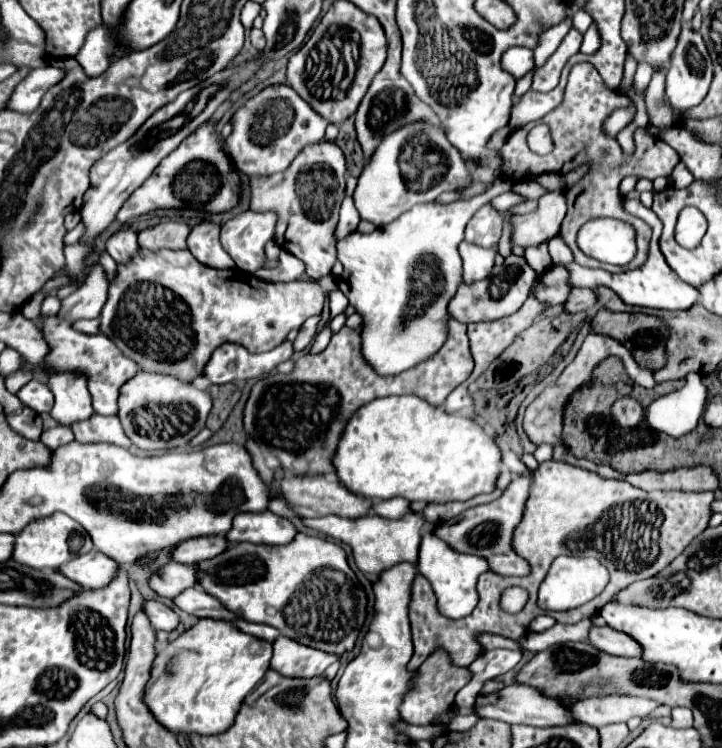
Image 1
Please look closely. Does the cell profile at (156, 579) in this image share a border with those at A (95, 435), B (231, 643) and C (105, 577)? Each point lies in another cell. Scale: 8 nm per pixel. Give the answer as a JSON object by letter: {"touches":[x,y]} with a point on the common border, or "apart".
{"A":"apart","B":"apart","C":"apart"}

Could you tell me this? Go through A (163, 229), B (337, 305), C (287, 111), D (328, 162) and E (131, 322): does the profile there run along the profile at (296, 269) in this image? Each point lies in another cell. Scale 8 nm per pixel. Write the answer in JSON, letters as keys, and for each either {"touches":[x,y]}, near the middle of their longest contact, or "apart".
{"A":"apart","B":"apart","C":"apart","D":{"touches":[295,256]},"E":{"touches":[275,282]}}

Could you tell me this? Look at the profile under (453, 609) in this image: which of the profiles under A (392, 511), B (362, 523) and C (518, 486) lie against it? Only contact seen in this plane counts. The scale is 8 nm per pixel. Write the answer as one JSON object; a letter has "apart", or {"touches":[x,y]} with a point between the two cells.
{"A":"apart","B":{"touches":[419,546]},"C":{"touches":[457,550]}}

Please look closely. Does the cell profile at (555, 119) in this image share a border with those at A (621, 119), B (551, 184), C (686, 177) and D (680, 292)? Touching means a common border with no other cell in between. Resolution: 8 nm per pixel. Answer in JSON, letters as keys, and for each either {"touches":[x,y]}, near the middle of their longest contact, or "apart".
{"A":{"touches":[608,116]},"B":{"touches":[552,171]},"C":{"touches":[673,169]},"D":{"touches":[648,244]}}

